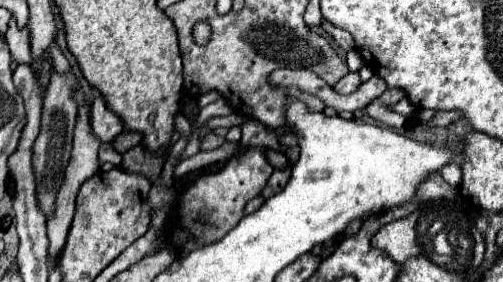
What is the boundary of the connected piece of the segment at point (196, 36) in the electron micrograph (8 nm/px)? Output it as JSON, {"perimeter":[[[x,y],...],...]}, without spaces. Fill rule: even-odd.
{"perimeter":[[[197,22],[193,26],[193,40],[199,44],[199,46],[205,46],[211,38],[211,26],[207,22]]]}

